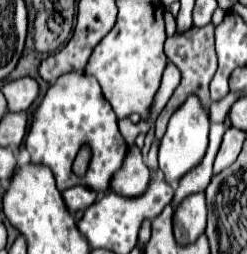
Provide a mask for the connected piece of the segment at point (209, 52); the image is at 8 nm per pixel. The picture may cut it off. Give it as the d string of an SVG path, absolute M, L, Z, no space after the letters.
M209 23L205 27L191 27L189 31L185 33L175 33L171 37L167 37L165 41L165 55L169 57L171 63L177 65L177 69L181 71L181 83L179 87L175 89L175 93L171 95L169 103L165 105L165 109L161 111L161 115L157 117L157 123L155 123L155 137L161 139L165 135L165 129L167 129L167 123L169 123L169 117L187 101L189 95L197 95L199 99L205 99L205 109L211 105L211 97L209 97L209 83L215 75L215 69L217 69L217 55L215 55L215 39L213 39L213 31L215 31L215 25Z

